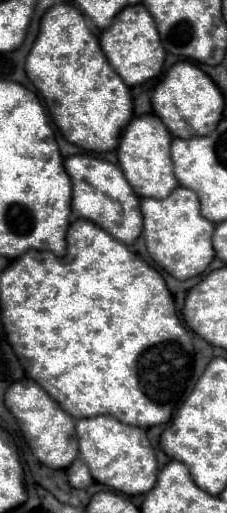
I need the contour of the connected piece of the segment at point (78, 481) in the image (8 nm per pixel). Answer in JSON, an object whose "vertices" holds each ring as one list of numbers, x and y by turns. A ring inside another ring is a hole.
{"vertices":[[74,460,68,468,68,480,74,488,88,488,92,484,92,476,88,472,88,466,82,460]]}

